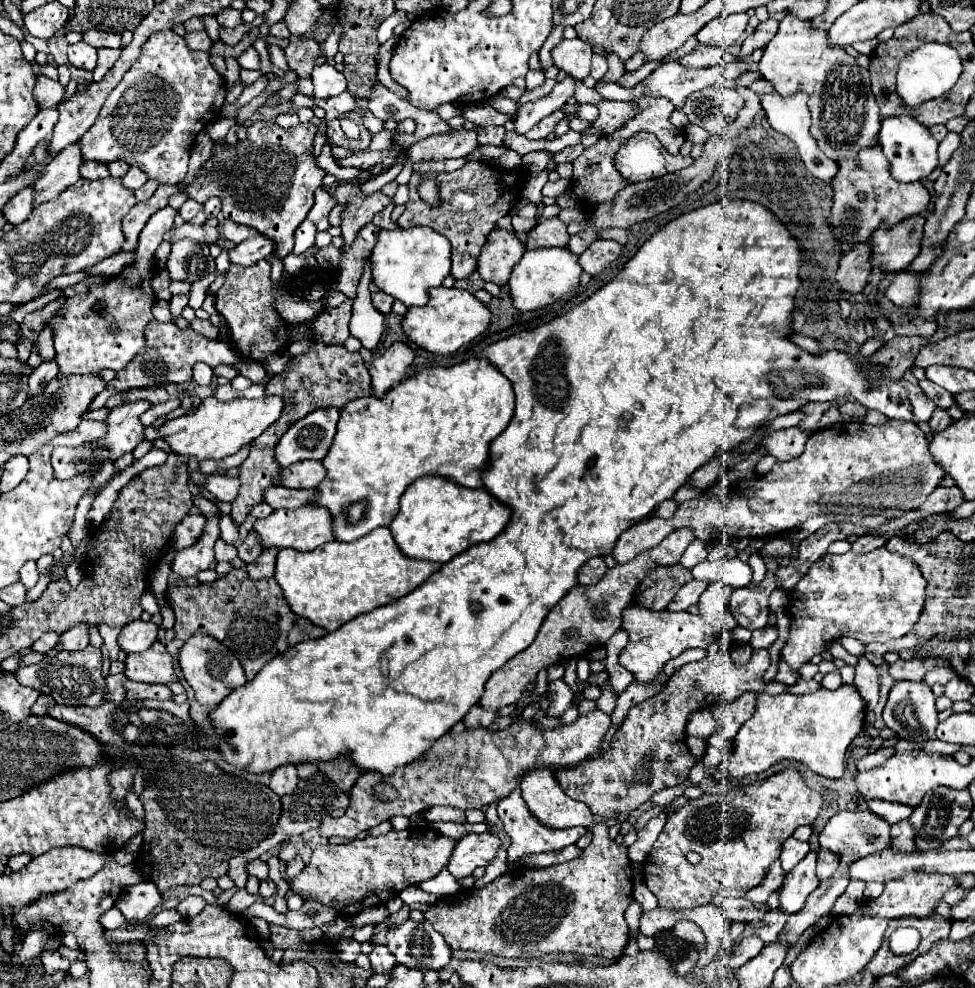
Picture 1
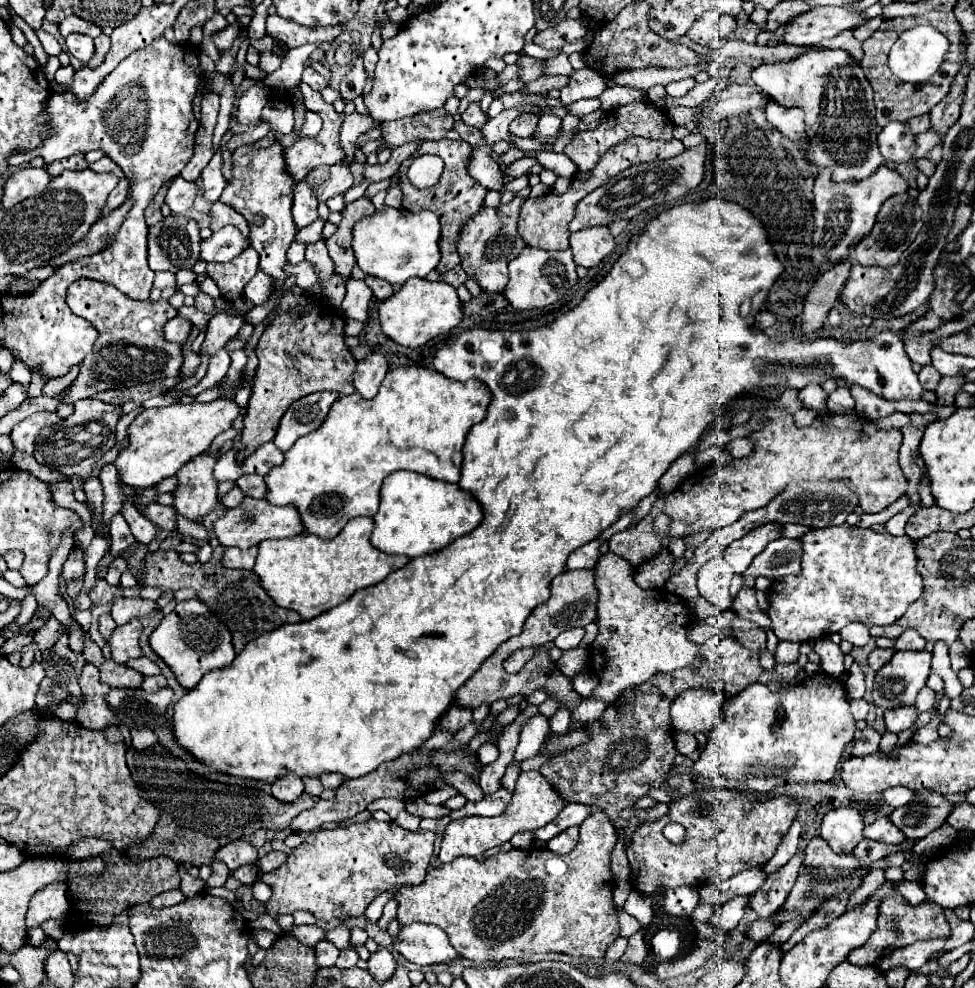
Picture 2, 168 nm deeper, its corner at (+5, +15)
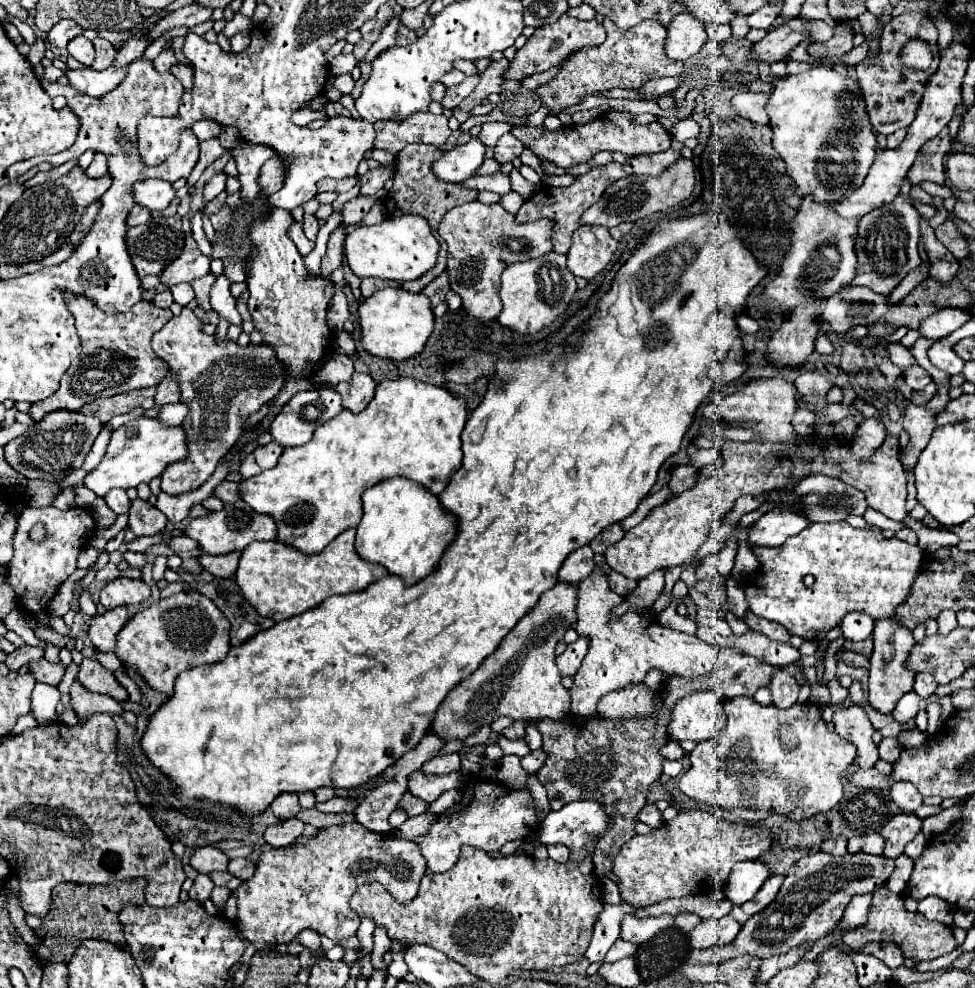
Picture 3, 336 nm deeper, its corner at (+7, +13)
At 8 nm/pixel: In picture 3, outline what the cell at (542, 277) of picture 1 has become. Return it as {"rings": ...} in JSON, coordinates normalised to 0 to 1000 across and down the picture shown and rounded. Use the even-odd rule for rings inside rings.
{"rings":[[[561,255],[553,261],[541,265],[522,267],[520,273],[514,277],[514,318],[512,326],[528,336],[534,338],[549,338],[557,330],[563,330],[586,306],[592,287],[590,279],[579,269],[582,261],[577,257]]]}

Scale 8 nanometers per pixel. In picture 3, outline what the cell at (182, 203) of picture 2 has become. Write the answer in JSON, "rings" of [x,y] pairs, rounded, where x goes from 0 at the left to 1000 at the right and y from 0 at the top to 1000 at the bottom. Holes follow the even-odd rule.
{"rings":[[[147,182],[138,188],[141,206],[151,209],[155,213],[169,213],[179,200],[179,190],[169,182]]]}

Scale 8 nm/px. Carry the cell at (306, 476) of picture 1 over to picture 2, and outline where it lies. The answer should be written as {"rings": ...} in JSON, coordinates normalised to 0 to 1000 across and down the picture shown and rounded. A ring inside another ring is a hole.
{"rings":[[[274,447],[270,451],[266,451],[257,462],[251,464],[251,468],[247,472],[243,472],[243,478],[249,480],[276,480],[278,474],[286,472],[290,468],[290,457],[286,457],[286,453],[282,453],[280,447]]]}

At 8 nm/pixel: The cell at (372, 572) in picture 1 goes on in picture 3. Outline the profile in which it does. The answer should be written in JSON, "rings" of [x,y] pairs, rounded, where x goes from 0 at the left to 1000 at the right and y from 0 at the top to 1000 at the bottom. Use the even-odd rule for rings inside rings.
{"rings":[[[364,534],[354,536],[337,553],[333,553],[331,559],[319,563],[286,547],[259,549],[249,557],[241,585],[251,607],[257,609],[268,623],[288,630],[325,615],[337,603],[374,597],[381,589],[399,581],[399,577],[391,571],[372,567],[362,555],[362,549]]]}

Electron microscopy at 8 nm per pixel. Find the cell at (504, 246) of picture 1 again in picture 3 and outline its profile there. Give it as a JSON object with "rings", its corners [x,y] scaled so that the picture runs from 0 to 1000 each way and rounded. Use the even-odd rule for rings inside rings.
{"rings":[[[491,202],[461,213],[452,227],[450,237],[461,249],[458,275],[463,294],[475,302],[475,312],[491,324],[506,324],[514,316],[512,304],[512,281],[514,275],[534,263],[553,261],[565,253],[567,227],[561,223],[532,227],[514,206],[493,206]]]}

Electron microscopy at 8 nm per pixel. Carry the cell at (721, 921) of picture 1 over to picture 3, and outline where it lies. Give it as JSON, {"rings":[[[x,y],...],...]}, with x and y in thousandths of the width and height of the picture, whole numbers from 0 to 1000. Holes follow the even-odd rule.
{"rings":[[[701,923],[701,925],[696,925],[696,927],[694,927],[692,937],[694,937],[694,939],[698,939],[698,941],[703,941],[703,943],[707,943],[707,941],[709,941],[709,939],[713,939],[717,933],[719,933],[719,929],[717,929],[715,925],[703,925],[703,923]]]}

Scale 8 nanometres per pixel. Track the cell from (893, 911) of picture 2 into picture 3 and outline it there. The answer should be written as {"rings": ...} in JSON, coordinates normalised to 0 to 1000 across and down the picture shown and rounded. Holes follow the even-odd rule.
{"rings":[[[904,897],[904,901],[897,903],[891,931],[887,933],[887,937],[871,943],[865,949],[865,955],[875,964],[881,964],[891,953],[916,953],[924,960],[926,968],[934,970],[934,972],[957,972],[961,968],[973,966],[982,957],[977,941],[973,937],[969,937],[961,931],[951,931],[945,923],[928,921],[924,907],[912,903],[908,897]]]}

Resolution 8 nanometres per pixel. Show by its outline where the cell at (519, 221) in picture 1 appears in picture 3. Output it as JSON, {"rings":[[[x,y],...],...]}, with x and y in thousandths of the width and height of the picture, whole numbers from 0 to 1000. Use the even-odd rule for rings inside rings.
{"rings":[[[508,174],[504,178],[487,178],[487,180],[481,180],[477,184],[473,184],[475,188],[481,188],[481,190],[489,190],[489,192],[502,192],[502,194],[510,194],[512,198],[520,196],[524,192],[524,180],[516,174]]]}

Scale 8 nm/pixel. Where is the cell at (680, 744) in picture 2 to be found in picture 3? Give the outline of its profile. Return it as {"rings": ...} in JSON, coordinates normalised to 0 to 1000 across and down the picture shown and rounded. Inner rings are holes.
{"rings":[[[686,749],[686,751],[678,757],[678,765],[680,765],[680,767],[686,767],[686,769],[698,769],[698,767],[703,765],[703,759],[698,757],[696,751]]]}

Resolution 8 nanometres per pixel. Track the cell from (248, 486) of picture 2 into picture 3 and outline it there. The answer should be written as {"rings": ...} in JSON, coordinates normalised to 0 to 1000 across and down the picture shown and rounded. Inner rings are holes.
{"rings":[[[229,486],[221,494],[221,502],[227,504],[229,508],[243,508],[247,504],[243,498],[245,498],[245,488],[235,488],[235,486]]]}

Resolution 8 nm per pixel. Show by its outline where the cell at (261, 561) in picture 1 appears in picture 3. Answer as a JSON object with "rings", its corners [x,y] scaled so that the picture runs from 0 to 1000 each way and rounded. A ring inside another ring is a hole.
{"rings":[[[235,559],[229,563],[208,561],[204,567],[206,567],[206,573],[216,581],[223,581],[227,585],[239,585],[245,573],[245,565],[247,565],[247,559]]]}

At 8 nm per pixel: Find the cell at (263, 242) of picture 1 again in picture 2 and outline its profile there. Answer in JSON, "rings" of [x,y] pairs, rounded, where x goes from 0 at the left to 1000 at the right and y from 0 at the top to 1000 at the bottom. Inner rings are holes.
{"rings":[[[231,229],[206,247],[204,263],[208,265],[233,265],[239,263],[245,255],[249,255],[255,249],[255,245],[247,239],[247,235],[241,229]]]}

